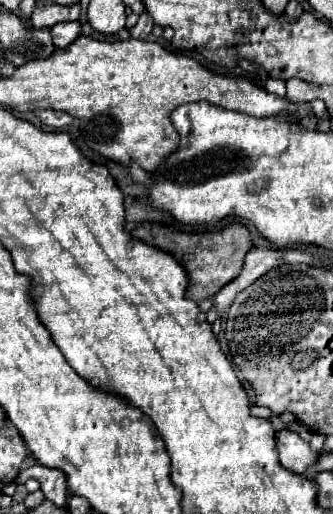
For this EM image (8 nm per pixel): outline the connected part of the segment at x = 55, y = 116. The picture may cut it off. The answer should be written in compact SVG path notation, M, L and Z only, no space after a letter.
M44 108L44 110L36 110L34 114L36 114L46 126L50 126L50 128L62 128L62 126L72 124L72 116L68 116L66 112L60 112L60 110Z

